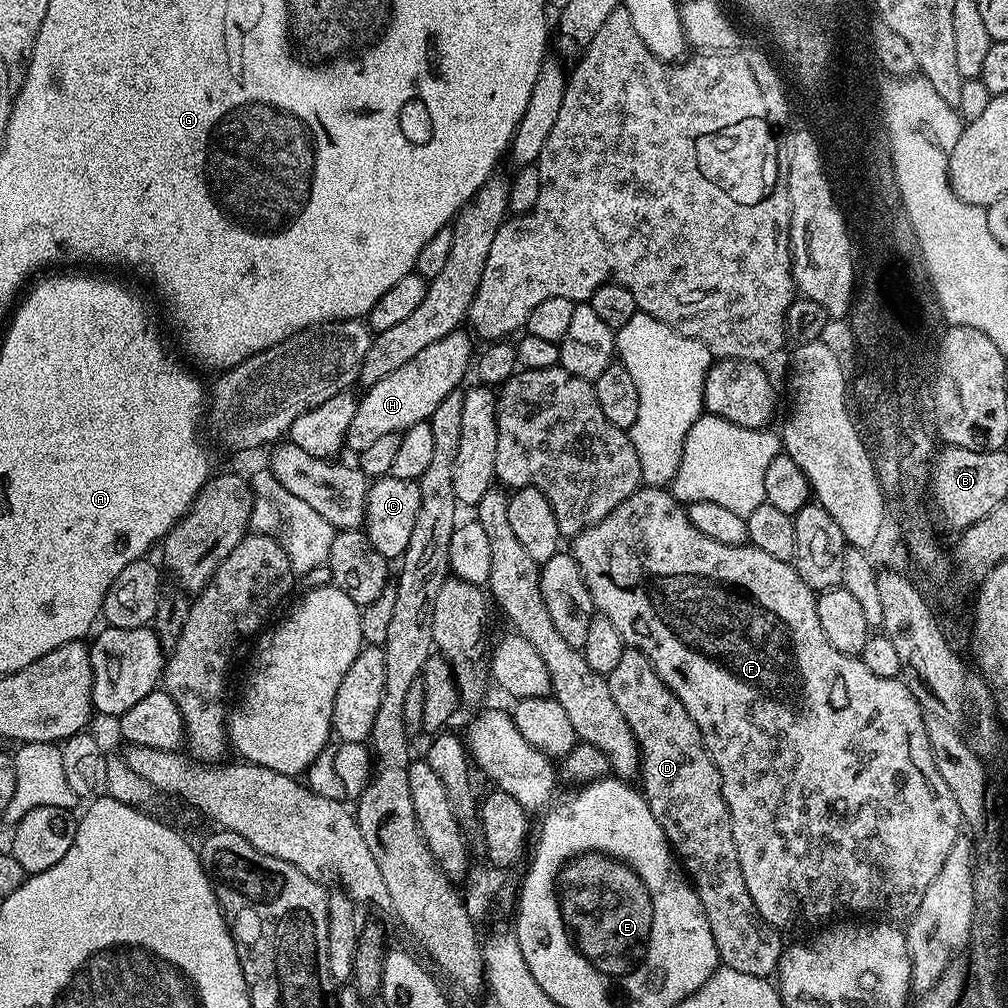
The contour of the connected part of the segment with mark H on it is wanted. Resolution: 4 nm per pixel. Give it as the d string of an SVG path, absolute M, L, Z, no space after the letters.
M457 330L446 334L446 338L438 338L438 342L430 342L430 346L426 346L426 350L418 350L418 354L414 354L406 366L398 366L398 370L386 374L382 382L367 389L363 393L365 396L359 397L354 418L350 418L350 430L346 430L344 442L347 451L358 454L379 436L395 432L403 434L418 422L431 421L438 402L442 402L446 394L457 391L464 375L470 372L474 352L472 354L473 337L469 336L464 330Z

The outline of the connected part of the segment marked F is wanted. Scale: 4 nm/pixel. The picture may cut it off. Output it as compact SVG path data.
M641 486L637 488L634 494L630 494L630 498L626 498L621 504L614 506L614 510L610 514L606 514L606 518L602 518L602 522L579 532L571 541L571 544L570 554L580 563L580 573L584 575L584 581L592 595L593 609L613 623L614 628L628 648L638 649L648 659L650 666L658 674L658 678L662 678L662 682L675 694L678 702L682 702L682 706L686 706L690 718L694 718L694 722L704 739L706 750L720 775L720 789L724 795L726 806L730 810L734 846L738 854L738 862L742 866L742 878L746 882L746 890L750 894L750 898L754 898L754 906L760 917L777 930L785 930L784 928L790 927L795 920L820 920L823 916L836 916L839 912L861 912L864 915L861 917L883 918L888 922L911 920L912 915L916 913L918 906L922 903L922 894L926 894L930 882L934 882L938 870L942 870L942 862L946 862L946 854L950 854L950 846L954 846L954 842L962 835L962 828L960 828L962 817L960 807L950 790L950 786L946 786L946 782L942 782L942 774L938 774L938 766L932 757L930 742L924 725L925 715L907 683L900 678L895 680L878 678L878 674L866 670L866 666L860 661L859 656L847 656L838 650L834 650L834 646L830 646L830 638L826 638L826 633L822 630L822 622L818 622L817 593L813 592L810 586L806 586L806 582L802 582L802 578L798 578L798 570L794 565L782 558L770 558L770 554L766 554L766 550L758 550L749 543L739 546L726 546L722 542L714 542L710 538L706 538L706 534L702 534L702 530L698 530L698 526L694 526L694 522L690 522L687 507L677 500L667 487Z

